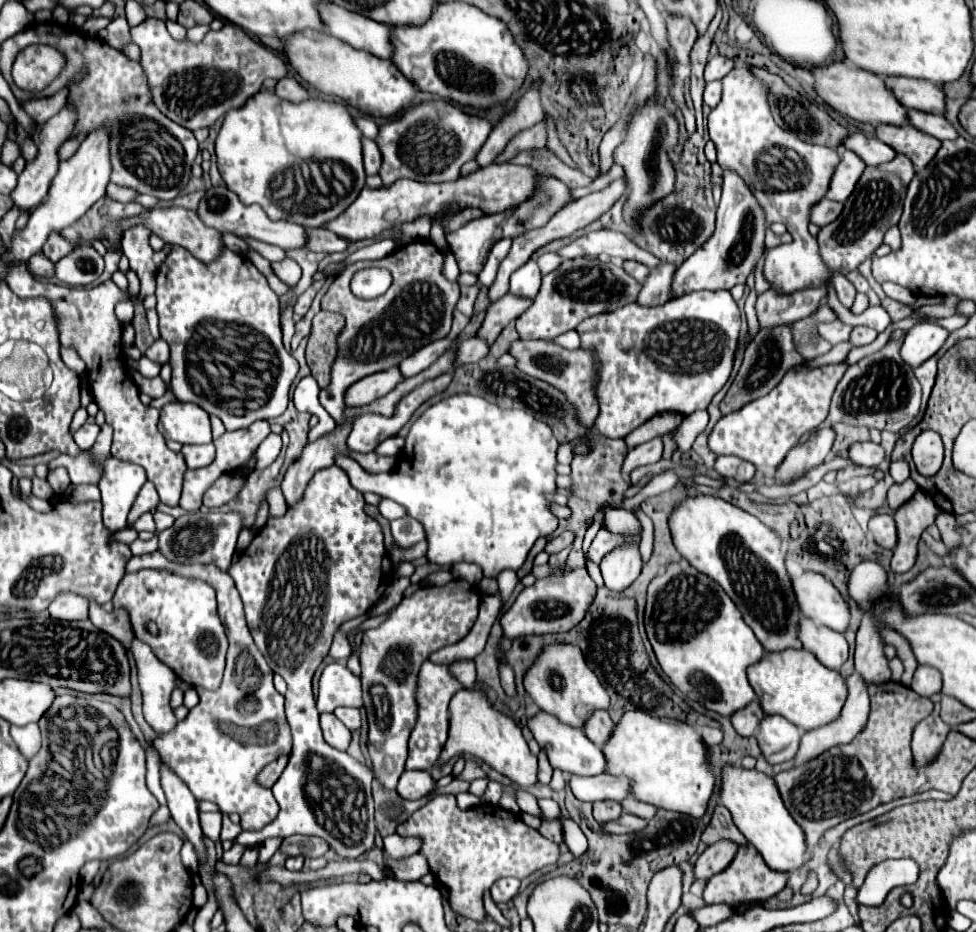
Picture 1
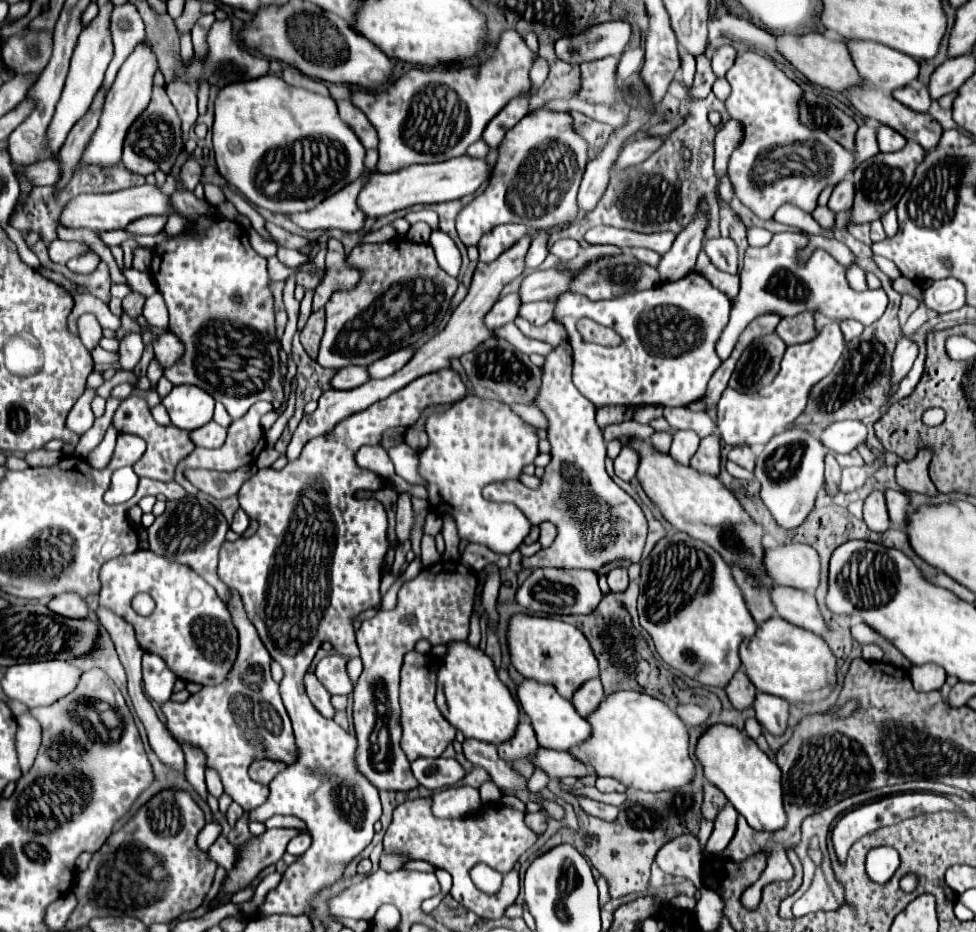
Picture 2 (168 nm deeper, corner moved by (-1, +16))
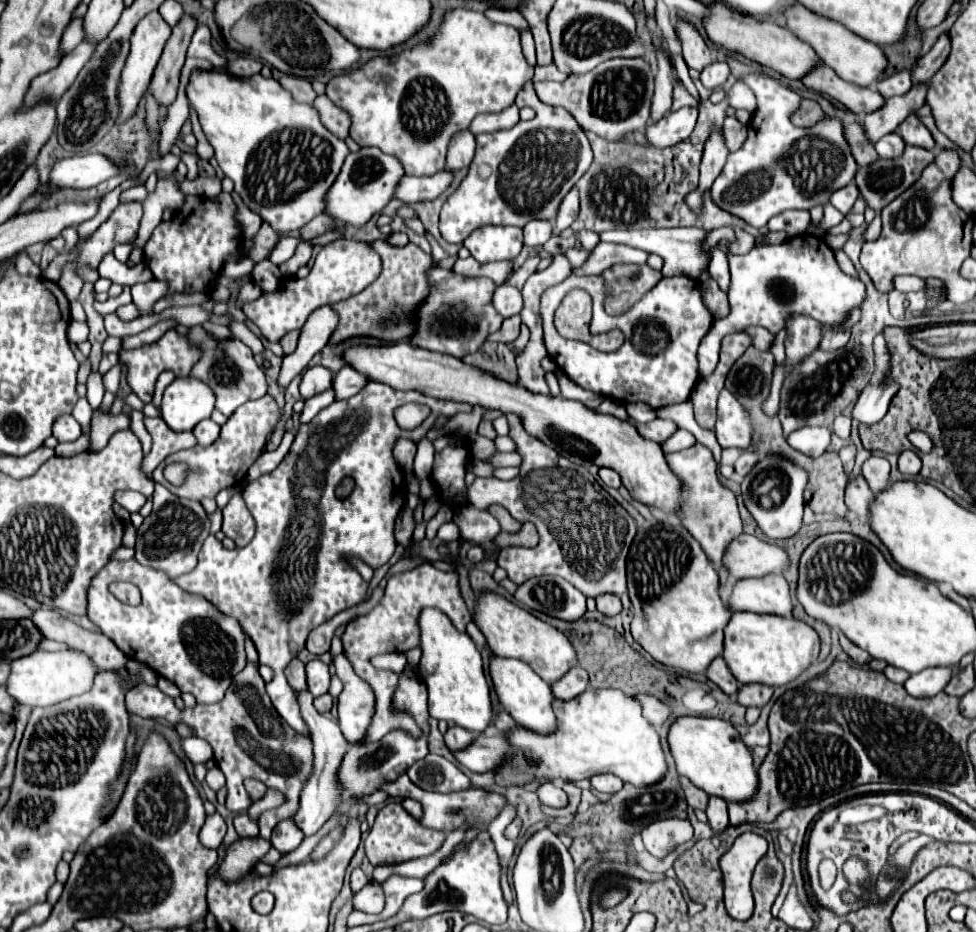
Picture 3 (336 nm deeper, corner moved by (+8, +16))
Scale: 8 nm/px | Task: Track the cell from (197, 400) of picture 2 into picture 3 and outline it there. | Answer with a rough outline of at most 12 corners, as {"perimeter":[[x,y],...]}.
{"perimeter":[[191,376],[163,392],[161,418],[193,430],[215,408],[213,390]]}

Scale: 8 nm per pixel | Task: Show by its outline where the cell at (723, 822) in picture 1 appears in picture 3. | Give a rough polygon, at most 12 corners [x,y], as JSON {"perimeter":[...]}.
{"perimeter":[[685,776],[681,780],[687,804],[705,810],[709,794],[693,786]]}

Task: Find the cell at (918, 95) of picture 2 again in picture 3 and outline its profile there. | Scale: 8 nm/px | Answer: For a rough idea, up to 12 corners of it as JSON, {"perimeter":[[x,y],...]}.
{"perimeter":[[895,72],[877,82],[883,98],[911,90],[911,72]]}

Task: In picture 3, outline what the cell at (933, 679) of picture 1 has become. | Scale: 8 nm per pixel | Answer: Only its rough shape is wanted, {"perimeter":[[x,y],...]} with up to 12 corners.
{"perimeter":[[925,668],[905,682],[915,698],[939,694],[953,676],[951,668]]}

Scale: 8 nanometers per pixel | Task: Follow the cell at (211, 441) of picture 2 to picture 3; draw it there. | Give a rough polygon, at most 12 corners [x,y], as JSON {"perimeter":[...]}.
{"perimeter":[[201,420],[193,434],[201,446],[209,446],[219,436],[219,424]]}

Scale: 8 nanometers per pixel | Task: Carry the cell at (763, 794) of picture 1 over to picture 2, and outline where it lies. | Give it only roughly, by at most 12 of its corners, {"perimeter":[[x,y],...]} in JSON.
{"perimeter":[[724,724],[698,740],[706,780],[754,830],[786,826],[780,768]]}

